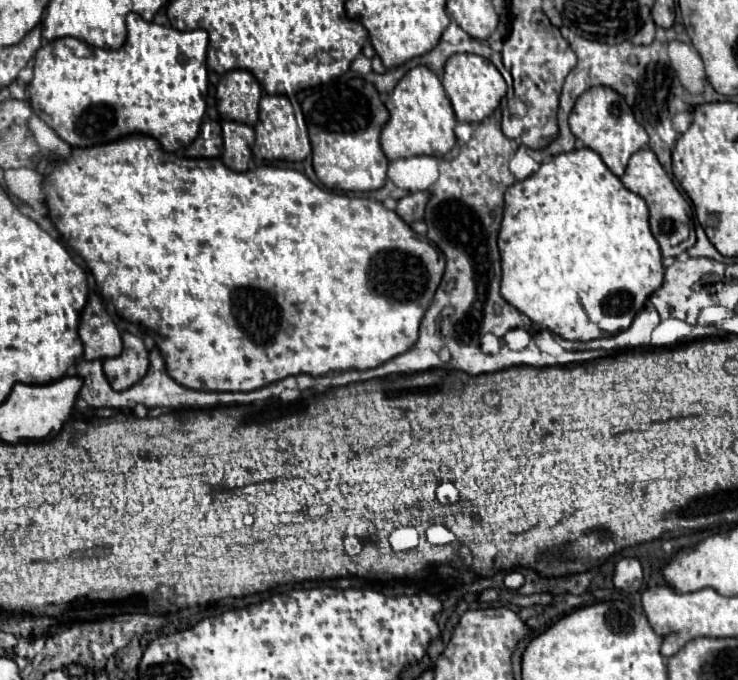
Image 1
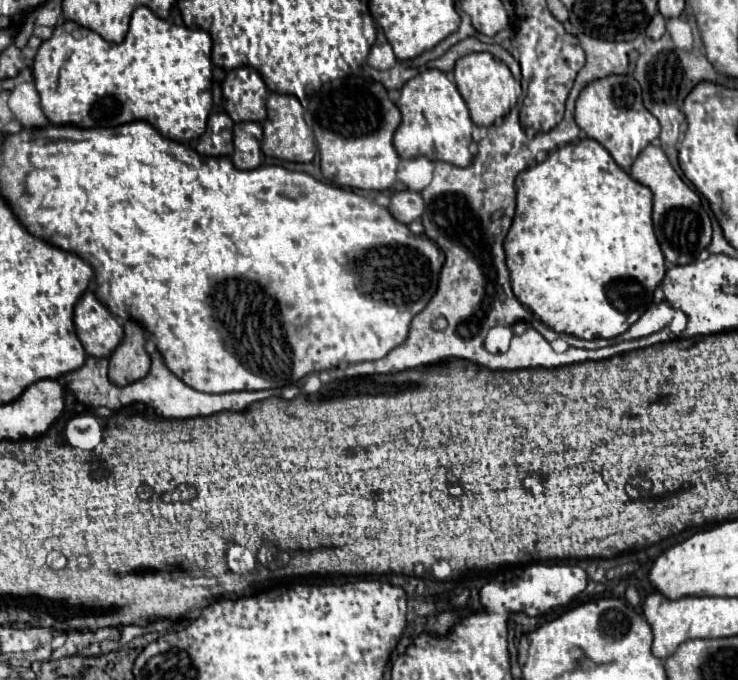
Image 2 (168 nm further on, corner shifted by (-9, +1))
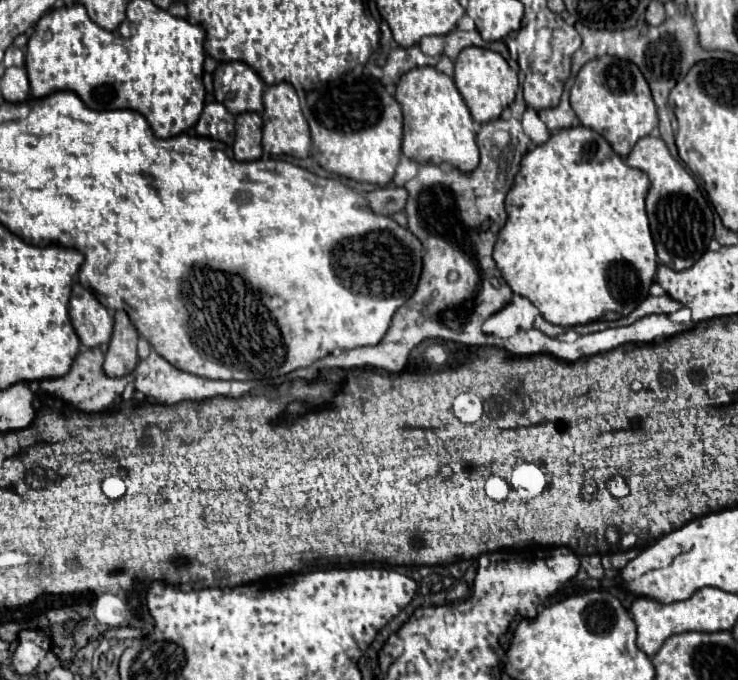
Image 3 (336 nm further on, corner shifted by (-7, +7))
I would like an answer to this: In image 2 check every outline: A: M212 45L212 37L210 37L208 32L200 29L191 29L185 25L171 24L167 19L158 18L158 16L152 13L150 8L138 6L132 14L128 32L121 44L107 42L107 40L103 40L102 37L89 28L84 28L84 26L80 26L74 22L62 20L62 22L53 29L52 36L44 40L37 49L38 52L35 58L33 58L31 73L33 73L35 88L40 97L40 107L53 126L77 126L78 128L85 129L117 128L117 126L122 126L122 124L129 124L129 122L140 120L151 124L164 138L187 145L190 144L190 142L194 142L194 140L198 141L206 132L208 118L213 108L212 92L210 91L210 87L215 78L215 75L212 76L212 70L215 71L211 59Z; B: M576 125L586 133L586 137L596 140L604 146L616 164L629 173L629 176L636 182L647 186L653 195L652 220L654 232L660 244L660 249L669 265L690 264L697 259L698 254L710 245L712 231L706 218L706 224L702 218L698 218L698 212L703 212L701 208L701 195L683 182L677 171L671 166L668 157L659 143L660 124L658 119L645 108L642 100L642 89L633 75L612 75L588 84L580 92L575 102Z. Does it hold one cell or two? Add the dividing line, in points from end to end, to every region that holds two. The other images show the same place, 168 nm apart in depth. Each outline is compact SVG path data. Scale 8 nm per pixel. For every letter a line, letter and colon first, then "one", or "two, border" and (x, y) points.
A: one
B: two, border (654, 143), (649, 144), (635, 158), (629, 171)

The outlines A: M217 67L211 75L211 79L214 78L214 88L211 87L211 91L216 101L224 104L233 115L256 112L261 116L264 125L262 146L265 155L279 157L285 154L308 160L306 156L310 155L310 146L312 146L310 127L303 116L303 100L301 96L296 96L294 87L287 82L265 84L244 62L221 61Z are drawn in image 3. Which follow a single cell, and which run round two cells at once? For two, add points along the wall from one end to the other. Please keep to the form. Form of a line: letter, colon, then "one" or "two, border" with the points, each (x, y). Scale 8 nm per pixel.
A: two, border (266, 84), (262, 93), (263, 109), (260, 114)

